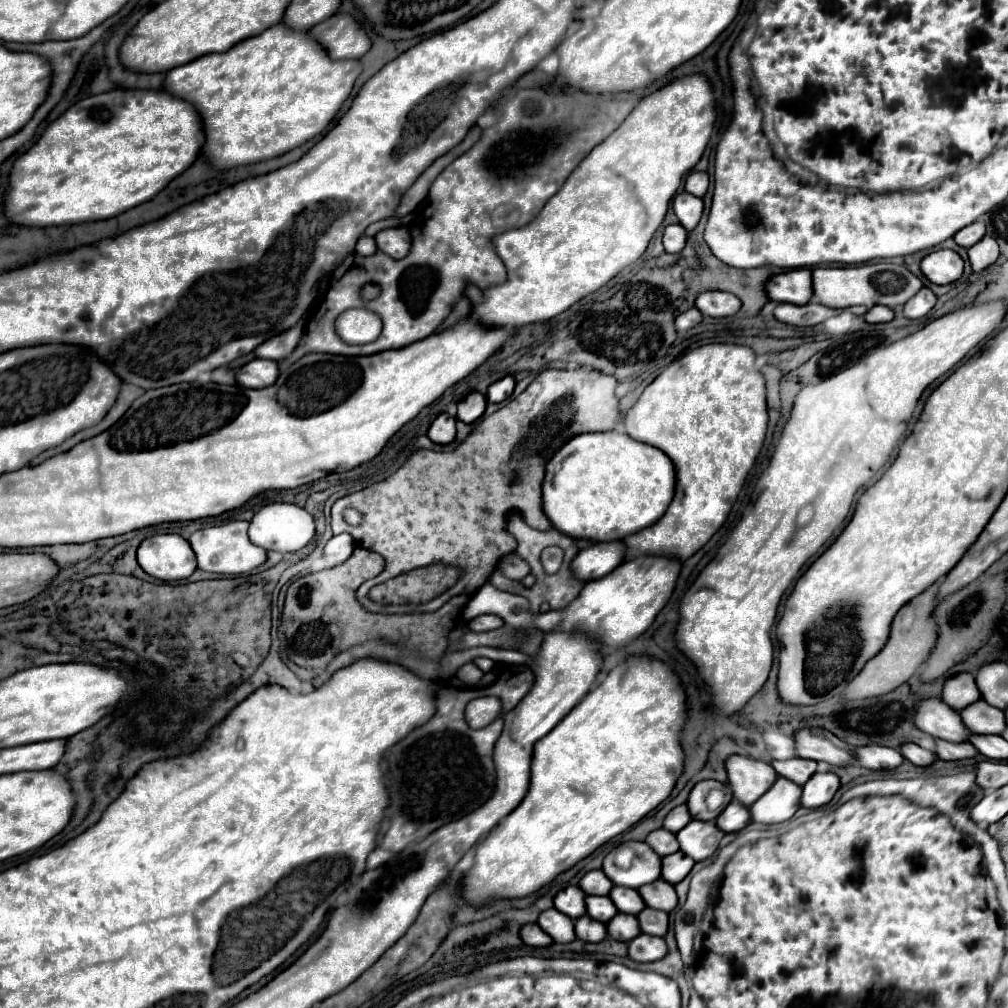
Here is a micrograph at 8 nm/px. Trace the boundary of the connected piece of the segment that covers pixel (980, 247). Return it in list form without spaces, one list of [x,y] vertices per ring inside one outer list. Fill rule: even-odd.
[[[985,235],[973,247],[969,247],[969,261],[971,261],[973,271],[983,271],[991,263],[995,263],[997,257],[999,257],[999,245],[989,235]]]

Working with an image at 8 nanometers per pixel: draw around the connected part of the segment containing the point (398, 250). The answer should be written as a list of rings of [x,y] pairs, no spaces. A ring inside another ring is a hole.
[[[389,227],[375,235],[377,249],[393,259],[401,259],[409,253],[409,231],[407,227]]]

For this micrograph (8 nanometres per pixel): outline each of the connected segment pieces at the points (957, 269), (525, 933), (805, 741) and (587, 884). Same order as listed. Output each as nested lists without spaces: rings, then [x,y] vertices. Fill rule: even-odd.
[[[939,249],[921,261],[921,271],[931,283],[947,285],[963,275],[963,259],[951,249]]]
[[[531,923],[531,925],[523,925],[521,929],[521,939],[531,945],[531,947],[549,947],[553,943],[553,939],[537,925],[537,923]]]
[[[801,729],[795,733],[795,745],[799,757],[825,761],[835,767],[847,767],[855,759],[855,749],[827,729]]]
[[[589,871],[581,879],[579,887],[587,895],[609,895],[609,891],[613,889],[613,881],[609,881],[609,877],[603,871]]]

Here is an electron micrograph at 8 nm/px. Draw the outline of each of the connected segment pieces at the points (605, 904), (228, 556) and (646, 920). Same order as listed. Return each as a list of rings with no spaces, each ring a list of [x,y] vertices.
[[[587,897],[585,903],[587,903],[587,915],[601,923],[609,923],[619,913],[609,897]]]
[[[232,520],[222,525],[195,531],[189,537],[189,543],[197,555],[199,569],[211,571],[211,573],[221,573],[221,575],[241,575],[241,573],[249,573],[251,569],[263,565],[267,561],[267,551],[249,541],[247,527],[249,527],[247,521]]]
[[[645,907],[645,909],[637,915],[637,919],[639,919],[639,927],[641,927],[643,933],[665,937],[667,925],[669,925],[669,915],[667,915],[667,913],[657,911],[657,909],[651,909],[651,907]]]

